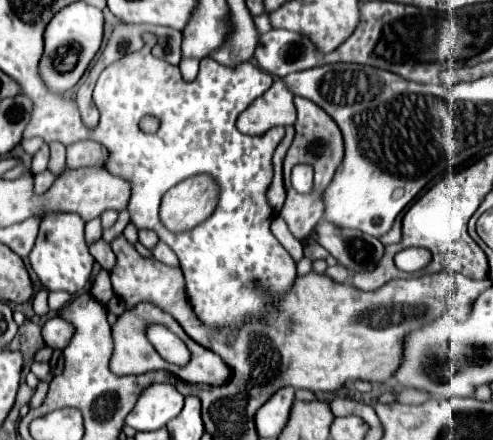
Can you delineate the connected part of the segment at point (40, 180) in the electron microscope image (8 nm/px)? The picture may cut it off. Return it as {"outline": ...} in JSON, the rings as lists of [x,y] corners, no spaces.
{"outline":[[[43,171],[43,173],[35,175],[35,187],[33,187],[35,195],[43,195],[51,187],[53,181],[55,181],[55,175],[49,173],[49,171]]]}

